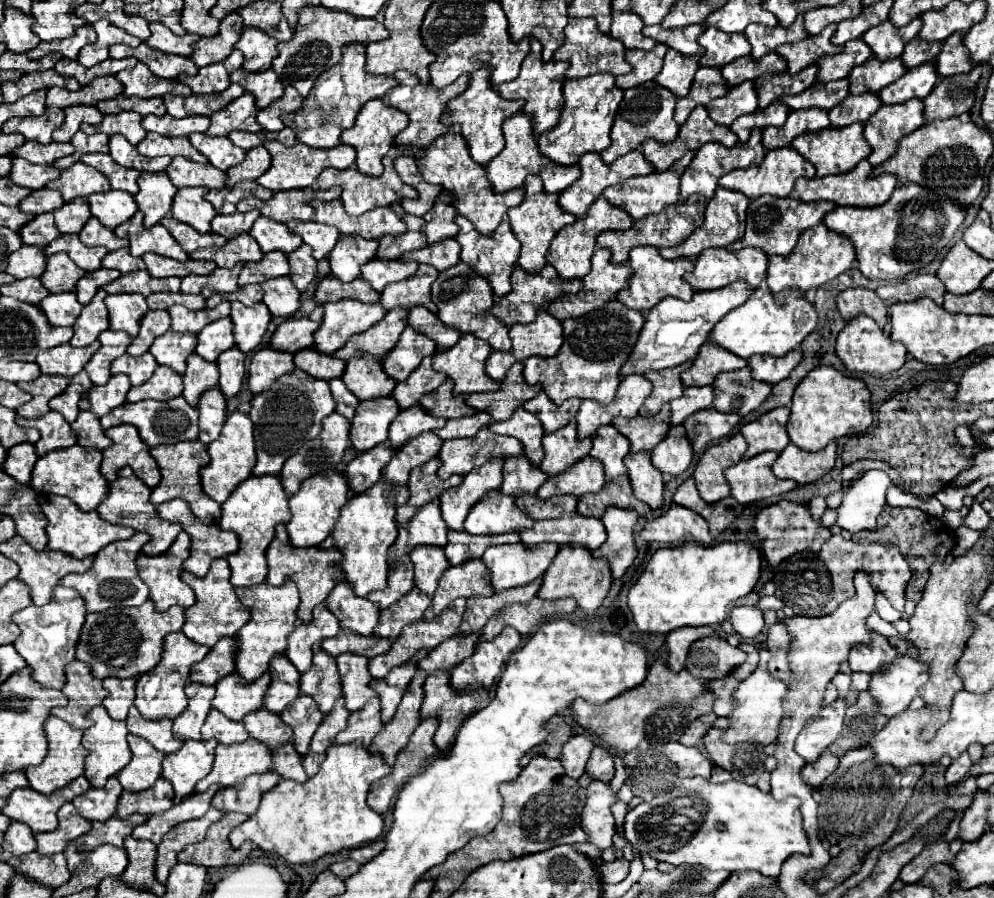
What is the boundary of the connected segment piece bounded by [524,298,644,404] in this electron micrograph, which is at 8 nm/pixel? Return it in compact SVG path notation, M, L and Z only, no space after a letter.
M610 298L600 310L580 318L568 318L562 326L566 342L562 344L560 354L556 354L556 358L528 358L528 362L524 362L526 382L540 384L556 404L562 404L572 396L608 404L616 396L620 384L620 366L628 360L644 326L644 312L628 310L622 302Z

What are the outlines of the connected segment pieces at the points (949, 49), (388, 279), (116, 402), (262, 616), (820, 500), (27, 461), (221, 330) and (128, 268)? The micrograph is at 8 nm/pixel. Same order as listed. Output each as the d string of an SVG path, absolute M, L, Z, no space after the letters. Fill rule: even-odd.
M952 34L950 38L944 40L942 52L936 58L936 64L938 64L940 76L954 76L954 74L970 72L974 68L972 58L968 58L968 50L964 50L962 34Z
M372 258L368 264L362 266L362 278L368 280L376 292L382 292L388 284L412 276L418 270L418 266L420 264L416 262L400 262L400 260L384 262L380 258Z
M116 374L112 376L106 384L102 386L94 386L88 392L82 394L80 400L80 408L82 410L90 410L96 416L104 416L108 414L112 408L120 406L126 402L126 394L130 390L130 378L124 374Z
M262 582L260 586L250 586L250 588L236 588L236 594L240 598L240 602L244 606L250 608L252 618L250 622L238 632L238 652L236 652L236 672L252 682L256 678L260 678L266 668L268 662L276 656L282 654L286 650L286 640L288 634L296 628L296 620L298 620L298 590L294 582L286 582L284 586L268 586L266 582Z
M815 497L809 502L810 513L816 520L822 517L826 509L826 500L823 497Z
M26 442L26 444L18 444L18 446L14 446L14 448L8 450L8 456L6 456L6 462L4 462L2 468L16 482L28 484L32 480L30 476L32 476L36 460L38 460L38 456L36 456L34 444Z
M216 320L208 324L204 330L198 332L198 346L196 354L200 354L204 360L216 362L216 358L234 346L234 334L232 334L232 320Z
M120 248L120 250L108 252L104 256L104 260L102 260L102 266L104 268L116 268L122 274L128 274L128 272L134 272L134 270L146 270L144 260L142 258L134 258L128 248Z

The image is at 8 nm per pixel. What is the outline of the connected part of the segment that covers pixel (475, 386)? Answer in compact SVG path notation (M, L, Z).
M464 334L452 348L434 354L432 366L454 380L454 394L490 392L500 388L500 382L492 382L484 370L490 352L492 348L488 342L472 334Z

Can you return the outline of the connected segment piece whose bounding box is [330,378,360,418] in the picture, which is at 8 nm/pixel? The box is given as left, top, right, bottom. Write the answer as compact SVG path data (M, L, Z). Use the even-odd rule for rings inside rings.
M340 378L330 382L330 390L332 390L332 396L336 400L336 412L346 416L346 418L352 418L360 400L344 386L344 382Z

